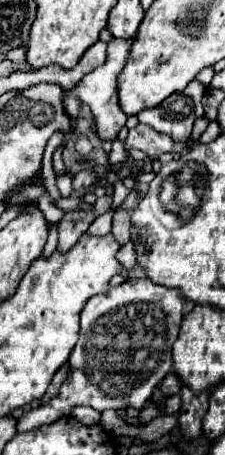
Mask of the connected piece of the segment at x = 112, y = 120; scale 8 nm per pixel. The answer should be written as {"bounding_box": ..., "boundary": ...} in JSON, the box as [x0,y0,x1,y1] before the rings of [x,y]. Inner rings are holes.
{"bounding_box":[71,38,135,140],"boundary":[[[113,38],[111,42],[109,42],[109,48],[107,48],[107,60],[105,60],[105,64],[101,66],[101,68],[95,68],[93,72],[89,72],[87,76],[83,76],[79,82],[77,82],[77,86],[71,90],[81,102],[85,102],[89,108],[91,108],[91,112],[93,112],[93,116],[95,116],[95,120],[97,120],[97,132],[99,132],[99,136],[101,138],[105,138],[105,140],[113,140],[115,136],[117,136],[117,132],[125,126],[125,122],[127,122],[127,116],[123,114],[123,110],[121,110],[121,106],[119,106],[119,94],[117,94],[117,78],[119,78],[119,74],[121,74],[121,70],[123,70],[123,64],[127,62],[127,54],[129,54],[129,50],[131,50],[131,42],[135,42],[133,38],[127,38],[127,40],[123,40],[123,38]]]}

